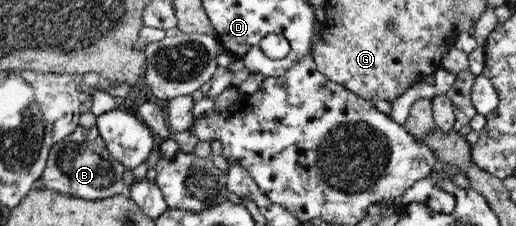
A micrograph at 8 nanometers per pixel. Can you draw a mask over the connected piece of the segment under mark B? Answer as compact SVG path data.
M96 126L78 127L50 148L42 177L45 188L74 198L98 201L124 192L124 172L126 167L110 154Z

